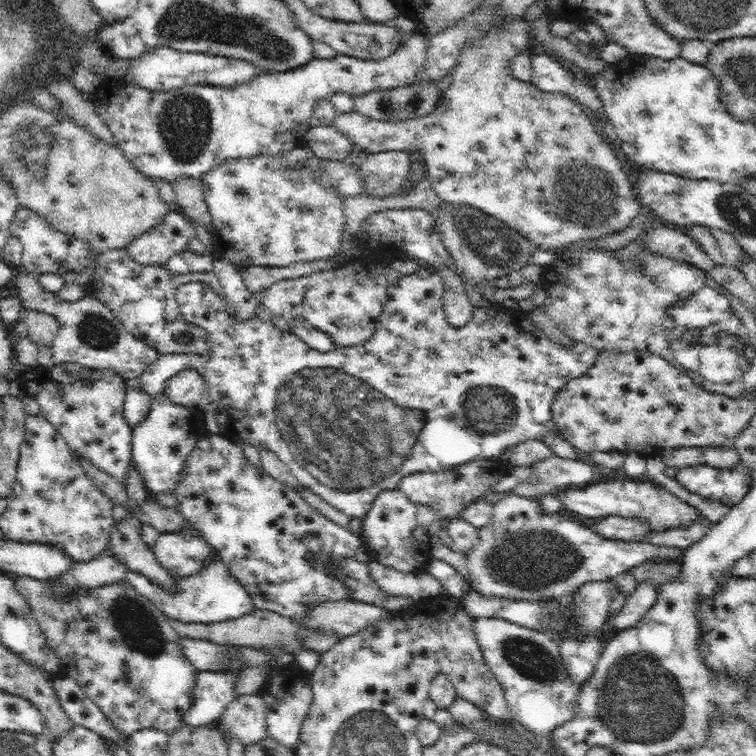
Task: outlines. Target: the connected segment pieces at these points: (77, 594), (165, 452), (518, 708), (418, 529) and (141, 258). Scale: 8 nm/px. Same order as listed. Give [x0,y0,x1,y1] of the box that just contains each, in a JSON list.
[[14,576,199,738],[131,393,200,494],[473,618,581,737],[360,489,430,574],[127,208,197,266]]

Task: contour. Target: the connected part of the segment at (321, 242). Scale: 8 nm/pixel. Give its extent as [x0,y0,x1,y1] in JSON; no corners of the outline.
[201,145,345,269]

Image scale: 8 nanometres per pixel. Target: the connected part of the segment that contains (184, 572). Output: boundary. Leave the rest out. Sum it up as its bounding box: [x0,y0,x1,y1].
[153,521,217,578]

